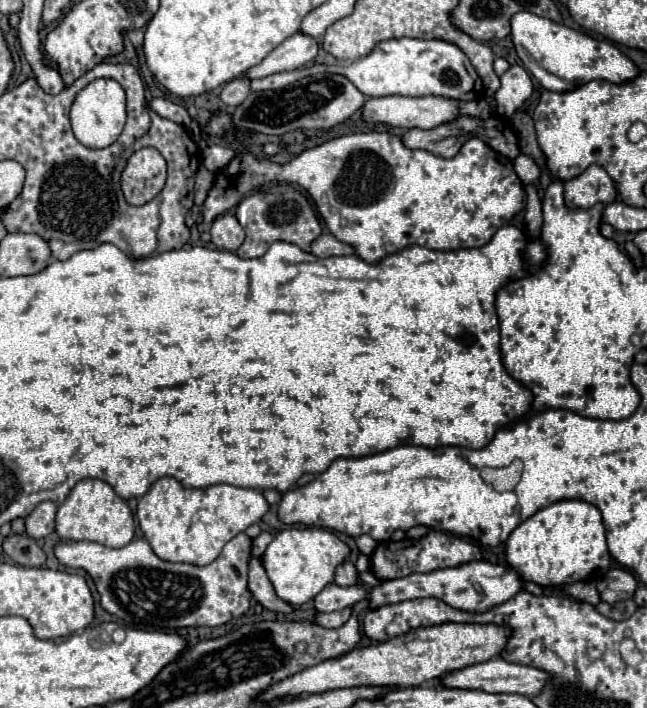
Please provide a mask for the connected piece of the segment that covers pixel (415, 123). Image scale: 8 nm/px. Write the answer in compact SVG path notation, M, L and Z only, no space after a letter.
M390 95L390 97L376 97L376 99L366 99L362 107L362 119L368 123L388 123L394 127L420 127L420 129L432 129L438 127L440 123L448 123L448 119L456 119L456 115L492 115L492 109L484 99L480 101L452 101L444 97L400 97L400 95Z

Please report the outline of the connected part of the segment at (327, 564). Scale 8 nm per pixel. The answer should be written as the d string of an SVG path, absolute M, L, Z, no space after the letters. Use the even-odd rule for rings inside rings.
M290 527L280 531L266 547L262 555L262 567L266 569L266 575L282 601L290 605L302 605L314 599L326 587L326 583L334 581L334 569L348 557L348 553L350 547L326 529Z

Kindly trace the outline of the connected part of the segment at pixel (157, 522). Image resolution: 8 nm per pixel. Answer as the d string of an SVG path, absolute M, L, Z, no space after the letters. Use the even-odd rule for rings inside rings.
M174 477L152 483L148 493L138 499L136 519L152 551L164 561L192 565L212 563L222 547L268 511L268 503L258 489L234 485L212 485L206 489L186 489Z

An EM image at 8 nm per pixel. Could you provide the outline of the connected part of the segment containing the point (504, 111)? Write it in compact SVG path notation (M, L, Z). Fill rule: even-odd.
M520 65L510 67L500 77L500 89L496 91L498 113L510 117L530 95L532 95L532 79L528 71Z

